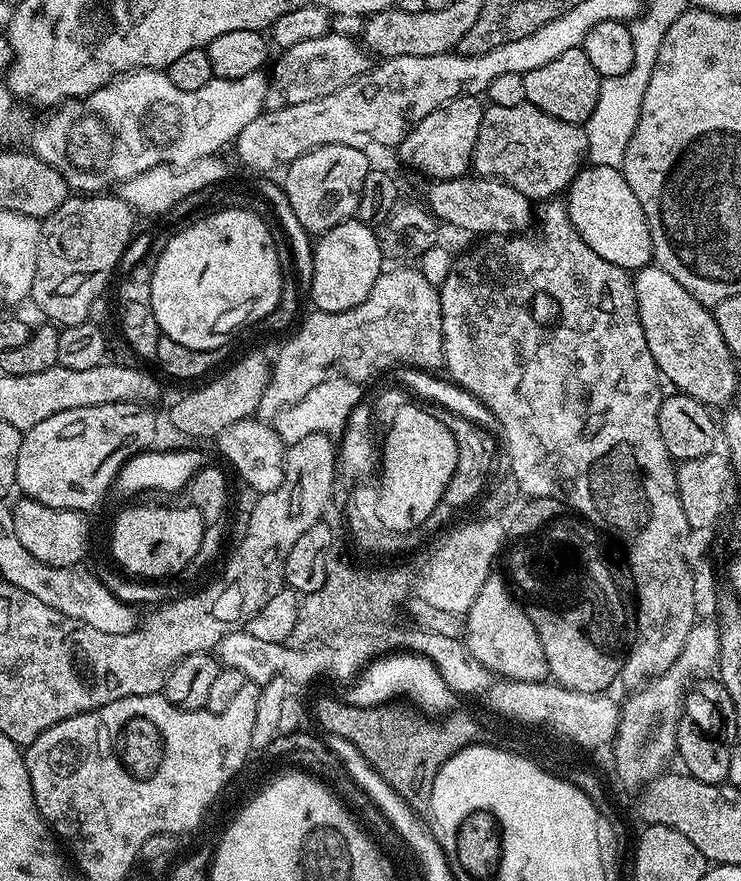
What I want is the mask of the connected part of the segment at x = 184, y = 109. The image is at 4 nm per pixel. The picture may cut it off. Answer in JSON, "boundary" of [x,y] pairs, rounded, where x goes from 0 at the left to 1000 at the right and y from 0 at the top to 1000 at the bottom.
{"boundary":[[[185,77],[182,82],[169,82],[166,86],[158,86],[142,100],[127,102],[121,108],[105,114],[88,114],[74,125],[66,126],[63,128],[65,136],[45,143],[43,151],[38,154],[39,165],[36,163],[36,167],[45,177],[49,177],[57,184],[62,184],[62,188],[73,188],[73,193],[82,195],[86,205],[92,208],[92,212],[99,219],[135,220],[150,215],[146,212],[151,208],[155,210],[158,207],[174,204],[204,191],[252,188],[274,177],[293,176],[298,171],[296,168],[302,168],[306,163],[309,167],[317,160],[318,153],[327,148],[332,148],[332,143],[337,138],[343,138],[343,134],[348,134],[358,126],[356,112],[360,101],[362,86],[355,81],[332,84],[332,89],[316,89],[314,91],[293,91],[289,89],[283,93],[278,93],[278,98],[273,98],[273,102],[240,102],[240,98],[235,98],[235,93],[229,93],[225,81],[208,77]]]}

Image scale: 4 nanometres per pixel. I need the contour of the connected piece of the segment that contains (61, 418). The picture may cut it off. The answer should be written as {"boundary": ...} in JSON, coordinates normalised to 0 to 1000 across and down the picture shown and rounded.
{"boundary":[[[177,454],[175,456],[154,456],[143,461],[111,461],[105,465],[84,465],[84,470],[72,470],[62,474],[62,479],[51,479],[47,484],[31,491],[27,497],[27,510],[24,511],[24,524],[22,526],[22,554],[26,555],[36,566],[50,568],[69,577],[93,577],[97,581],[117,582],[140,562],[146,563],[151,549],[155,547],[161,533],[178,518],[206,507],[205,498],[211,495],[211,472],[204,468],[201,460],[194,456]]]}

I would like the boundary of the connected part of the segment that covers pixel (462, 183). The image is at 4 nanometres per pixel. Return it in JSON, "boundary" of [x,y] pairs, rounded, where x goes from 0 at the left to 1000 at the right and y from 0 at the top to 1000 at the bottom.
{"boundary":[[[628,198],[611,204],[591,204],[579,210],[575,232],[583,245],[590,251],[611,254],[626,263],[702,266],[719,253],[719,228],[679,204],[667,204],[663,200]]]}

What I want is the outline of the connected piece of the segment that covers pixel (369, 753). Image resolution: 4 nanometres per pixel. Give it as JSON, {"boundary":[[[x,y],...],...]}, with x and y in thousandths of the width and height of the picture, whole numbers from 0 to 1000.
{"boundary":[[[437,790],[426,799],[426,817],[439,826],[443,835],[467,838],[494,860],[494,865],[513,882],[530,894],[537,892],[543,901],[572,901],[586,897],[586,883],[591,883],[591,874],[613,856],[644,843],[649,839],[648,822],[626,806],[617,806],[598,815],[574,812],[565,804],[551,797],[528,797],[513,800],[472,800],[463,792],[452,795],[448,790]]]}

